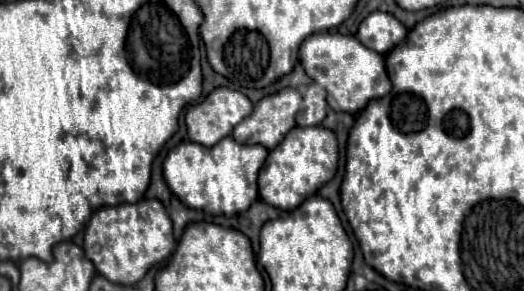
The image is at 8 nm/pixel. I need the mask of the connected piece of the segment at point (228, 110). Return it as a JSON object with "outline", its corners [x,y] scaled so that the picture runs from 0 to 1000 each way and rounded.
{"outline":[[[412,299],[385,354],[370,354],[355,381],[359,471],[370,491],[405,505],[481,381],[477,340],[447,306]]]}

